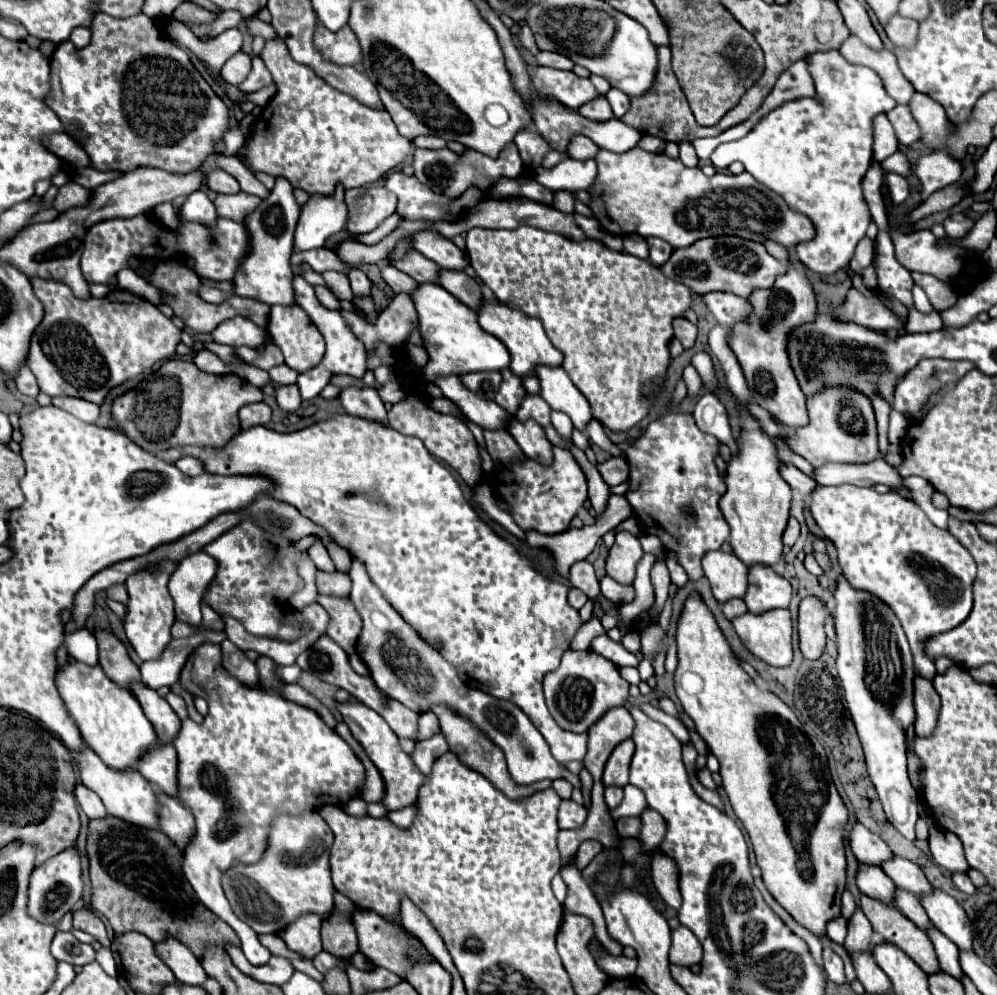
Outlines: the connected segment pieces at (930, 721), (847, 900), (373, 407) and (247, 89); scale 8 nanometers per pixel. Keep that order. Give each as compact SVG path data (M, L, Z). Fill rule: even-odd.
M920 674L914 676L914 708L916 708L916 722L914 722L916 734L918 736L932 734L938 720L940 698L932 686L932 680L926 680Z
M846 890L844 896L842 896L842 916L844 916L844 920L850 920L852 914L854 914L854 910L856 910L854 898L852 898L852 894Z
M344 388L340 394L340 402L346 414L372 420L378 424L388 424L386 408L374 388Z
M258 56L258 58L252 58L252 72L248 74L248 78L246 78L244 82L238 84L238 90L240 90L242 94L252 94L252 92L256 92L256 90L268 86L270 82L272 82L272 76L270 76L270 72L266 70L262 58Z

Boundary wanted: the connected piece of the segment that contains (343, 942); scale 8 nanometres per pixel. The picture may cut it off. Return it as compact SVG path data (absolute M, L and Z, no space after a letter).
M340 892L334 894L336 910L330 920L322 922L322 944L324 950L336 958L348 960L356 954L356 930L352 924L354 904Z

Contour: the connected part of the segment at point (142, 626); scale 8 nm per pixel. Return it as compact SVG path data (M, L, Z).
M166 560L166 562L158 562L156 566L146 566L138 570L126 580L130 600L128 600L128 618L124 628L140 660L160 658L172 640L170 626L174 624L174 602L168 592L168 580L176 568L178 568L178 562Z

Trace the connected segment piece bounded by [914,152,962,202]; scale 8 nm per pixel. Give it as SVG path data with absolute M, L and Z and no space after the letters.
M942 152L926 154L916 160L914 174L920 178L924 186L924 192L922 192L922 202L924 202L932 192L958 182L958 178L962 176L962 166L954 162L948 154L942 154Z

